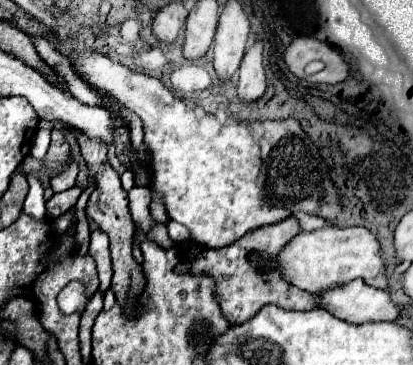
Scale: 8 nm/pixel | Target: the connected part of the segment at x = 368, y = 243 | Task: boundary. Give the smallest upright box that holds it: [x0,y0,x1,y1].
[275,227,387,293]

